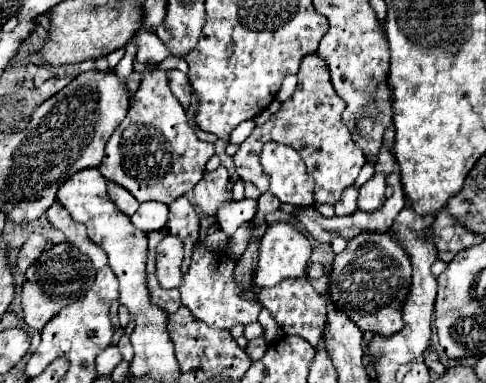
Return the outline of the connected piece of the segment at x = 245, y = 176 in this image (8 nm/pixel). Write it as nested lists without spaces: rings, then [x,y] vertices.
[[[306,56],[302,60],[298,72],[298,86],[292,98],[280,104],[280,110],[270,116],[264,126],[256,126],[254,132],[240,144],[240,150],[234,154],[234,164],[238,176],[243,181],[252,182],[261,194],[268,190],[268,177],[260,166],[259,154],[266,142],[280,142],[290,144],[304,160],[310,178],[314,180],[314,204],[328,204],[334,206],[344,190],[354,184],[366,158],[362,150],[352,142],[348,128],[342,124],[340,114],[344,110],[342,100],[336,96],[326,64],[316,56]]]

